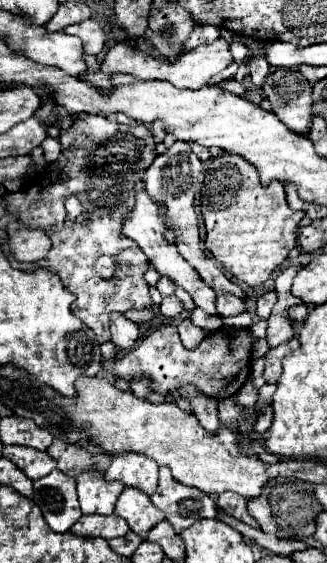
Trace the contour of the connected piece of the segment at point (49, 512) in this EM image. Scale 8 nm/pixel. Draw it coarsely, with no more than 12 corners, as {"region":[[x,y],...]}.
{"region":[[60,470],[34,480],[32,500],[54,532],[82,516],[76,480]]}

